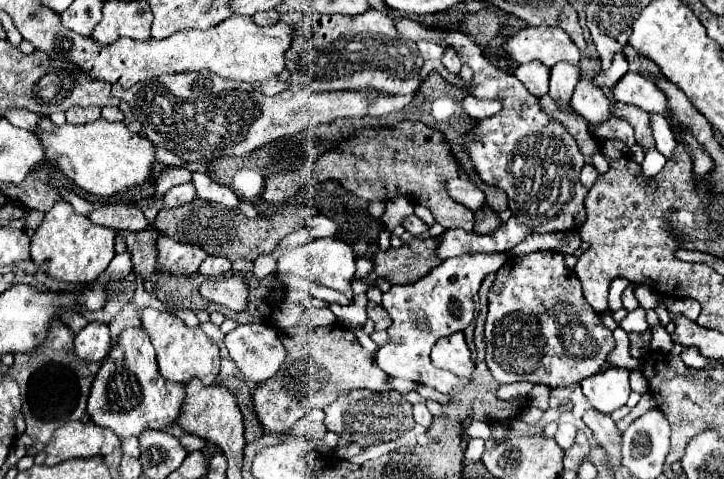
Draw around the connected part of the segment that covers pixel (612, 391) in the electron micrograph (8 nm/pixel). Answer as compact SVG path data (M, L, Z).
M609 367L605 373L595 373L583 379L579 385L589 403L601 413L611 413L623 407L631 393L629 371L619 367Z

